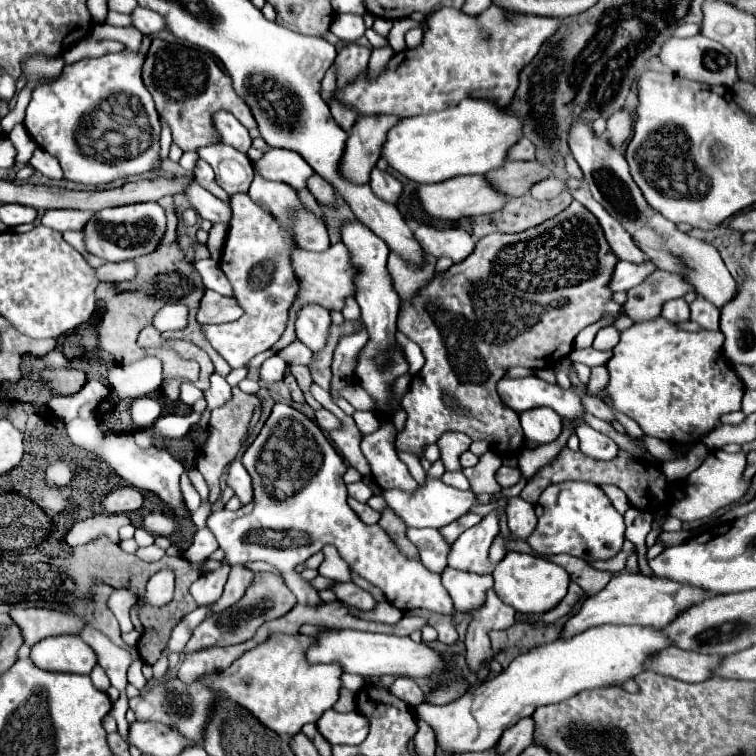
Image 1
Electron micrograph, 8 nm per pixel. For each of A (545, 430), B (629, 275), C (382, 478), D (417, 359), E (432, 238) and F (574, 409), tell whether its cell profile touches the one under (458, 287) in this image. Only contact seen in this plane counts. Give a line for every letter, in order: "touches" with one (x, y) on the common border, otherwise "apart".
A: touches (521, 427)
B: touches (611, 277)
C: touches (394, 442)
D: touches (418, 346)
E: touches (466, 257)
F: touches (506, 405)

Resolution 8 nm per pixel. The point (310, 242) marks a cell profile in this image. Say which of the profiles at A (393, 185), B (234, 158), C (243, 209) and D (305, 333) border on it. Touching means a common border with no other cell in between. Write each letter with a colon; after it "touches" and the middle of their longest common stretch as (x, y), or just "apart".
A: apart
B: touches (251, 182)
C: touches (274, 215)
D: apart

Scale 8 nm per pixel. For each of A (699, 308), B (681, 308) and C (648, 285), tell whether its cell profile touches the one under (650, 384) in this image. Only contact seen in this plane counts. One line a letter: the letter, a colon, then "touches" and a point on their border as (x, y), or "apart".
A: touches (711, 330)
B: touches (669, 320)
C: touches (647, 319)

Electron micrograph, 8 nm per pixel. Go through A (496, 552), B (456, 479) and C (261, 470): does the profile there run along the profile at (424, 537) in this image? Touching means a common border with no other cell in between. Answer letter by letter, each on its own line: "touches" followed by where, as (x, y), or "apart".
A: apart
B: apart
C: touches (427, 568)

